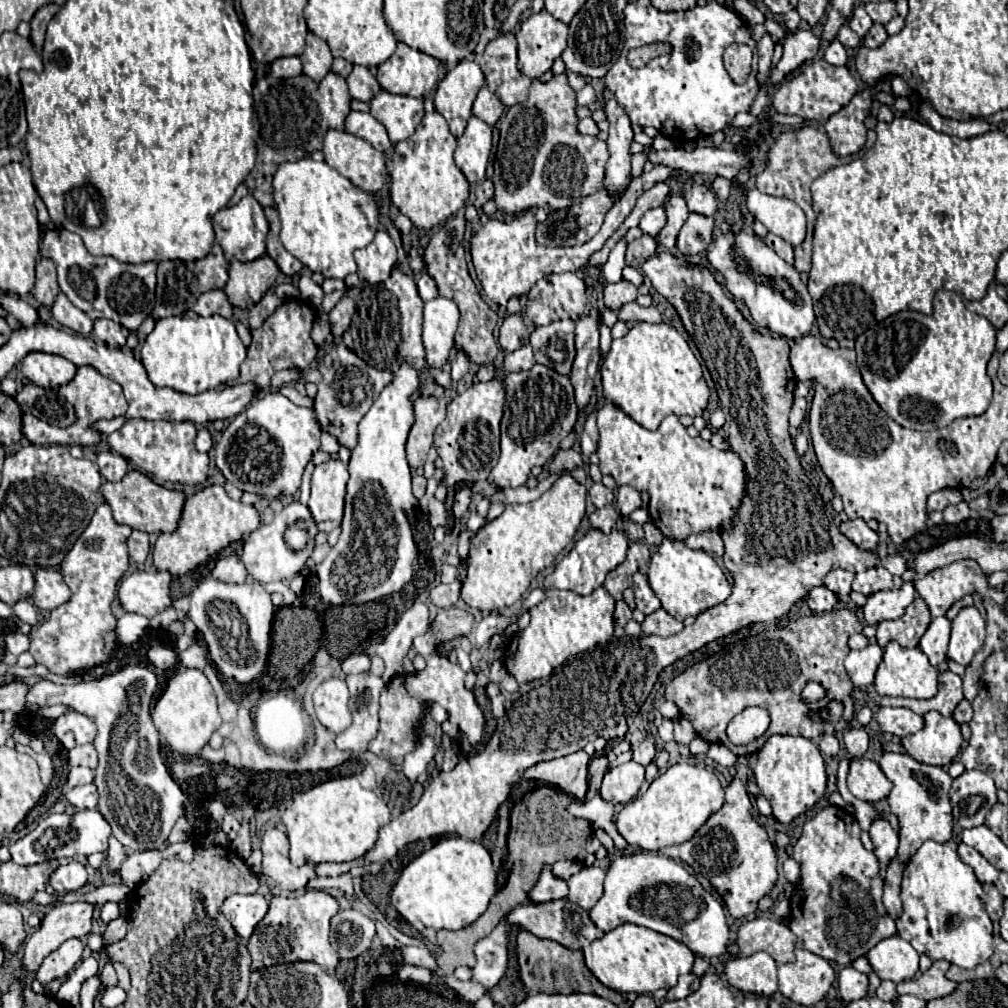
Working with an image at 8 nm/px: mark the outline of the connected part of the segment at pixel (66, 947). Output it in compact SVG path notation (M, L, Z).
M78 938L66 940L58 950L54 950L52 954L48 954L44 958L44 962L40 964L40 968L36 972L36 980L40 984L48 984L54 978L58 978L58 980L66 978L74 970L76 962L80 960L82 950L84 950L84 944Z

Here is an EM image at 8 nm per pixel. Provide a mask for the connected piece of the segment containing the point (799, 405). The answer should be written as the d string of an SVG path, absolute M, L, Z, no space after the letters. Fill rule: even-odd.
M794 398L794 404L792 404L792 412L790 412L790 426L798 428L800 422L804 420L806 414L806 399Z

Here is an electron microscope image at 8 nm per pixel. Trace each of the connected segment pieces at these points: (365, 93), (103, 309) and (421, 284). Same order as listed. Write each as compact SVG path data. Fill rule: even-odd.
M354 66L354 70L346 78L346 82L348 82L348 88L350 88L350 96L360 100L360 102L372 100L382 90L380 84L376 82L376 78L372 76L372 72L366 66Z
M52 228L44 232L40 254L54 260L58 268L60 290L68 300L84 310L92 320L110 318L128 330L136 330L144 318L150 316L154 308L154 288L156 288L156 262L144 264L124 264L112 256L96 258L86 248L78 234L64 228ZM114 284L114 298L110 298L110 288Z
M422 272L422 276L416 282L416 286L418 286L418 294L420 294L422 300L432 300L432 298L438 296L438 288L436 288L434 280L426 272Z

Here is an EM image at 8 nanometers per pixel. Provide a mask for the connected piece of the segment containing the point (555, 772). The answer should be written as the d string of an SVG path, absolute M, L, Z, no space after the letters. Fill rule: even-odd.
M580 750L556 760L538 762L524 772L524 778L558 786L568 796L584 800L588 790L588 762L590 756Z

